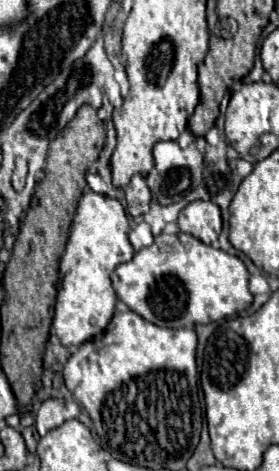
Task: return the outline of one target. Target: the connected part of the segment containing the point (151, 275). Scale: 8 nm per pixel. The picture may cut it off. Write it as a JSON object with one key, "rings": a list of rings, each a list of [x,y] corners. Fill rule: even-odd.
{"rings":[[[190,234],[156,236],[150,248],[142,248],[130,262],[116,266],[112,286],[118,298],[144,320],[160,328],[186,328],[190,324],[210,324],[240,314],[250,308],[248,270],[238,256],[214,250]]]}

